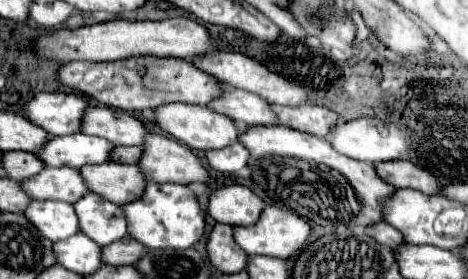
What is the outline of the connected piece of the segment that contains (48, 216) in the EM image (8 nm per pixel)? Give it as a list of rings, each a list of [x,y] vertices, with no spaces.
[[[32,200],[26,206],[24,216],[44,238],[48,238],[52,242],[70,238],[78,232],[78,218],[74,214],[72,204],[68,204],[68,202]]]

